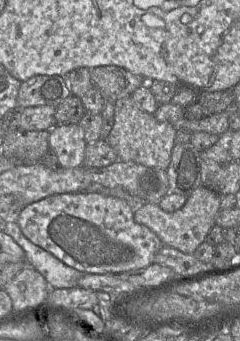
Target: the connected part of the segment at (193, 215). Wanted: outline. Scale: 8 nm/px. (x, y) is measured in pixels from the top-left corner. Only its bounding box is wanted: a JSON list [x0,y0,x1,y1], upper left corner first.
[134,185,222,254]

